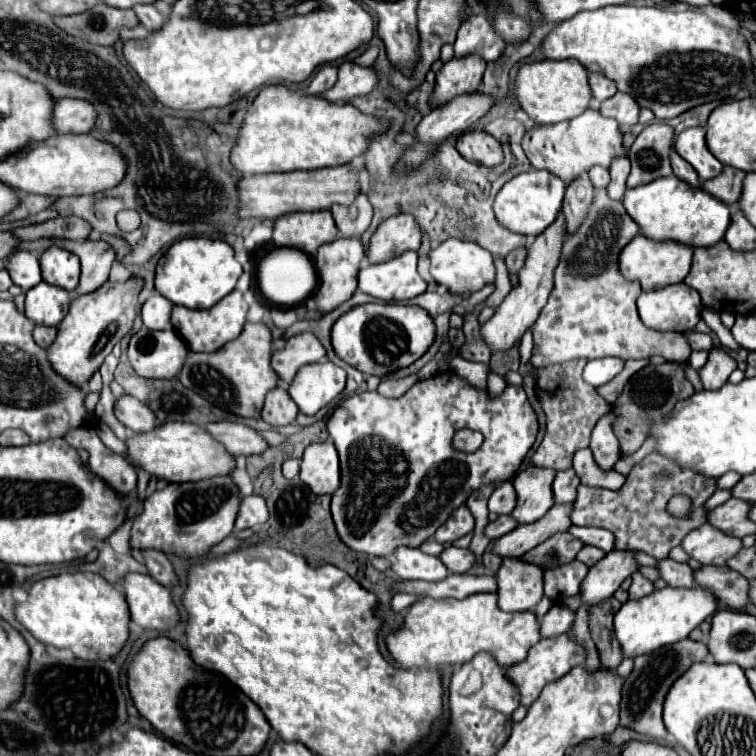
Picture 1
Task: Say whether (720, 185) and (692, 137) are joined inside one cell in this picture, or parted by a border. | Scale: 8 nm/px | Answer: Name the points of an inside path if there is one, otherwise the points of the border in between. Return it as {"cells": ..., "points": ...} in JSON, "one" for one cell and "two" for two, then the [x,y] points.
{"cells":"two","points":[[702,181],[707,181],[708,179],[715,178],[715,176],[721,174],[724,165]]}

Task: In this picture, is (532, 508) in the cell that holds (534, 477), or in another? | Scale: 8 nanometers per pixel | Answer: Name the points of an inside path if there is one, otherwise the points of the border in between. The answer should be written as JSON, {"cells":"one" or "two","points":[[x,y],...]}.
{"cells":"one","points":[[538,493]]}

